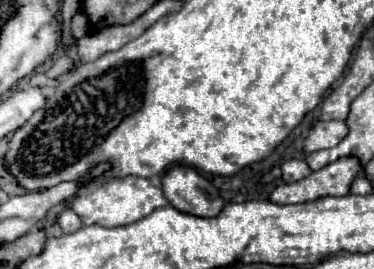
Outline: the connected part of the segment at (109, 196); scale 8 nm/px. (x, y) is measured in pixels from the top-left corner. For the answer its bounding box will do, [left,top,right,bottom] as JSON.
[72,177,168,227]

